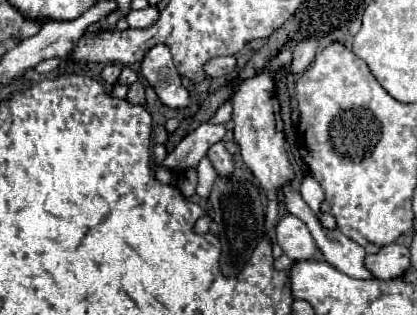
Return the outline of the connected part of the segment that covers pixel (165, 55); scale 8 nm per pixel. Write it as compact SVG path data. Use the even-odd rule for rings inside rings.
M155 45L147 51L141 61L141 75L155 89L163 105L171 109L181 109L189 105L189 93L181 83L167 45Z

